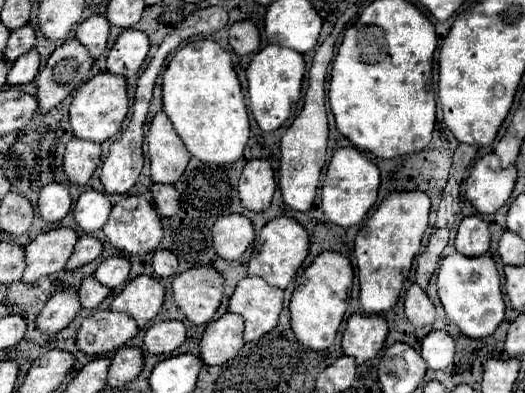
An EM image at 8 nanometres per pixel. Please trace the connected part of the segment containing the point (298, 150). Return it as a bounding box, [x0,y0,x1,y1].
[279,30,337,210]

